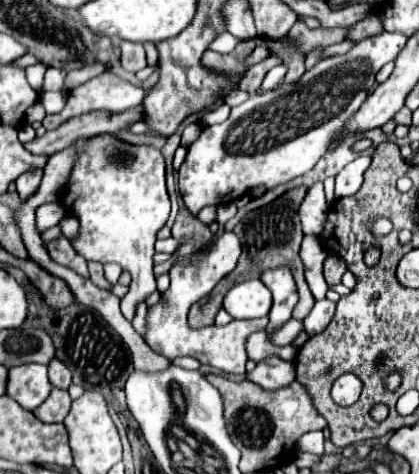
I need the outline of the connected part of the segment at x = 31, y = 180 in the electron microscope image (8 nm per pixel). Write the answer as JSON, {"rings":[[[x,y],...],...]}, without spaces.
{"rings":[[[39,168],[39,170],[29,170],[27,174],[17,178],[17,192],[19,192],[21,200],[29,198],[37,190],[37,186],[41,182],[41,176],[43,176],[43,170]]]}

